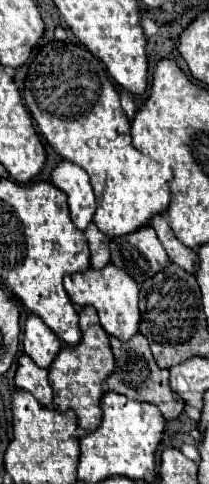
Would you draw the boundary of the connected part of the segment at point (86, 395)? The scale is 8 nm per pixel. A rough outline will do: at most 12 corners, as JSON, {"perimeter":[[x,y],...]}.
{"perimeter":[[81,307],[79,345],[49,367],[53,409],[79,427],[101,419],[115,359],[93,307]]}

